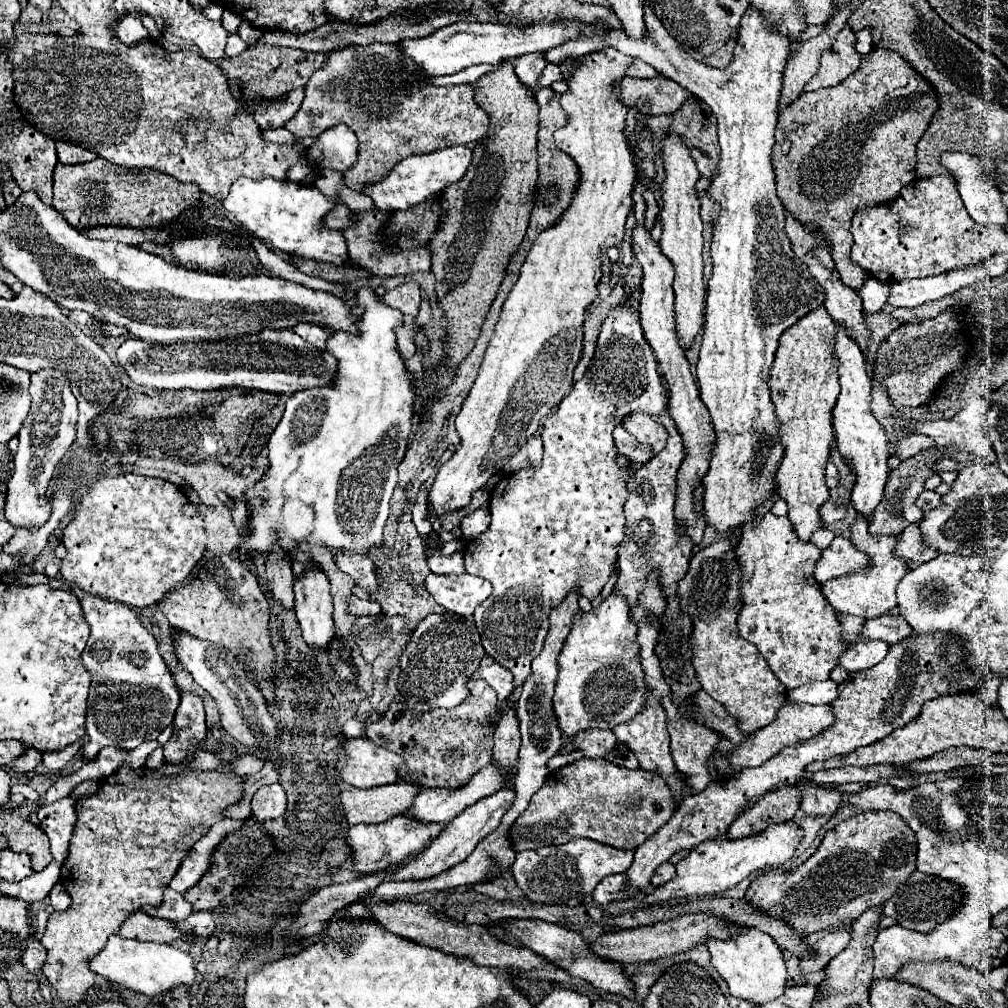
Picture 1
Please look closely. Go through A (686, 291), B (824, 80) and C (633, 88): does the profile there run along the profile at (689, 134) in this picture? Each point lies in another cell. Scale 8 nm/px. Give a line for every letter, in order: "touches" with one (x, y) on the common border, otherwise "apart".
A: touches (688, 151)
B: apart
C: touches (681, 104)

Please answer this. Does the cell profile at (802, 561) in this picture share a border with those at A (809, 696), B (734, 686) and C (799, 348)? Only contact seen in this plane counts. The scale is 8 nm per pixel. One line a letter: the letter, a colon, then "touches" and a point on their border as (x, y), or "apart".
A: touches (808, 683)
B: touches (737, 623)
C: touches (796, 532)

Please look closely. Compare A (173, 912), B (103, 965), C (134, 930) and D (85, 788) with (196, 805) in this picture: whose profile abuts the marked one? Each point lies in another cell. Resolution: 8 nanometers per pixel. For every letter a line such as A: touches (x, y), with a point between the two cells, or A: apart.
A: touches (156, 905)
B: touches (97, 954)
C: touches (126, 918)
D: touches (90, 793)

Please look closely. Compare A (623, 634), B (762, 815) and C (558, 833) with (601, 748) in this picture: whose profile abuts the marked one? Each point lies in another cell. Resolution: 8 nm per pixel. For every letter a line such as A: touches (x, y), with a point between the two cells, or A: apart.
A: touches (587, 728)
B: apart
C: touches (593, 757)

